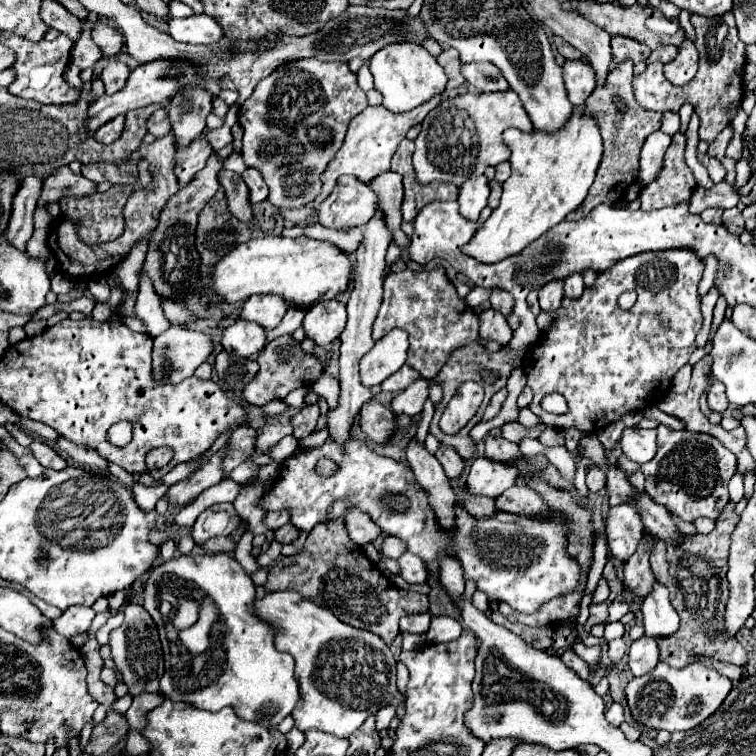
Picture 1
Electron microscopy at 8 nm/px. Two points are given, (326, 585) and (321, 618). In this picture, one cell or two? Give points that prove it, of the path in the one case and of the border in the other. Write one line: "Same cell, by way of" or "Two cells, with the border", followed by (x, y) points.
Two cells, with the border (286, 591), (296, 591), (305, 599), (309, 599), (309, 601), (313, 601), (313, 603), (331, 611), (339, 621), (360, 629)

